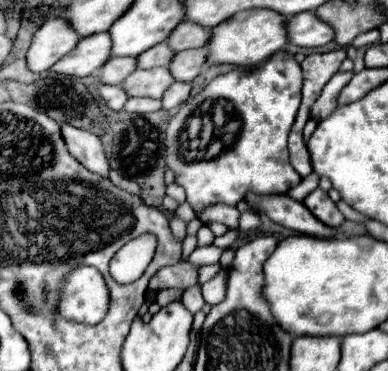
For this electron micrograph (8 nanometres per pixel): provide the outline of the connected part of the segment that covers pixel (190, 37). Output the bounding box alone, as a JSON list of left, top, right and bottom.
[166,22,212,52]

